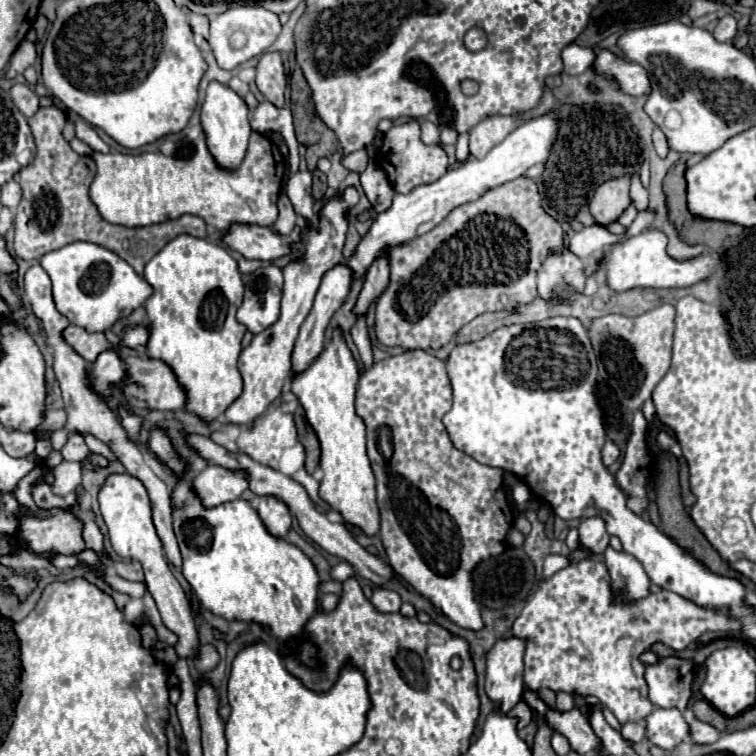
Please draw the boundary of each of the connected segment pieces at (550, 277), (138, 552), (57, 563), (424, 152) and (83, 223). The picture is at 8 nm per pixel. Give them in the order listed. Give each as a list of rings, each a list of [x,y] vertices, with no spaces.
[[[564,233],[564,243],[558,253],[550,253],[544,265],[538,273],[538,293],[544,299],[550,299],[554,293],[560,293],[564,285],[570,291],[582,291],[586,273],[584,273],[584,261],[578,259],[570,249],[570,235]]]
[[[128,473],[110,475],[104,483],[104,487],[100,489],[98,501],[100,501],[100,513],[108,525],[112,549],[122,559],[136,559],[142,563],[148,591],[152,593],[154,601],[158,605],[164,625],[180,637],[178,643],[174,645],[178,657],[194,657],[198,651],[198,631],[196,631],[196,625],[192,619],[192,609],[190,609],[190,603],[188,603],[180,583],[172,575],[172,569],[170,569],[168,559],[164,557],[164,549],[160,545],[160,537],[156,537],[156,529],[152,525],[150,499],[148,499],[144,485]]]
[[[56,553],[56,555],[50,557],[50,563],[54,567],[58,567],[58,569],[64,569],[64,567],[72,567],[72,565],[76,565],[80,561],[74,555],[60,555],[60,553]]]
[[[408,121],[402,125],[394,125],[382,141],[382,147],[378,149],[376,163],[380,169],[386,171],[390,185],[396,193],[406,194],[414,187],[422,184],[430,184],[440,179],[448,171],[448,155],[440,145],[424,145],[420,139],[420,123]]]
[[[42,107],[38,113],[28,117],[32,137],[36,141],[36,155],[30,165],[20,169],[18,183],[22,187],[22,201],[16,207],[14,219],[14,255],[26,261],[40,259],[44,253],[56,251],[74,241],[90,241],[102,245],[142,275],[144,265],[174,237],[188,233],[194,237],[206,237],[206,223],[196,215],[182,215],[172,221],[164,221],[150,227],[120,227],[104,221],[94,203],[88,197],[88,187],[96,175],[92,157],[78,155],[72,151],[68,141],[62,137],[64,115],[56,107]]]

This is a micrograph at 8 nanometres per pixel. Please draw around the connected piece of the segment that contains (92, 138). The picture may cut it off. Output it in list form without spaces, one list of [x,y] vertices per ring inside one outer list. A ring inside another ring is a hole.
[[[84,119],[76,121],[76,137],[80,141],[84,141],[92,151],[100,151],[100,153],[108,153],[110,151],[108,145],[98,137],[98,133]]]

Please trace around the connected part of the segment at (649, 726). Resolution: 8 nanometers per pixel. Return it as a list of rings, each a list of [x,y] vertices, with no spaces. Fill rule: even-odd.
[[[656,707],[646,719],[646,737],[658,747],[674,751],[684,739],[690,737],[690,729],[678,709]]]

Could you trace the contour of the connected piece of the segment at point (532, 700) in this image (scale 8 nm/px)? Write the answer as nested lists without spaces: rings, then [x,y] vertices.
[[[532,691],[524,693],[524,701],[540,717],[544,717],[552,729],[556,729],[558,733],[562,733],[570,741],[570,747],[576,753],[590,755],[590,753],[598,753],[602,749],[600,737],[590,727],[588,717],[584,717],[578,709],[572,709],[570,713],[560,713],[556,709],[548,709],[546,703],[542,699],[538,699],[538,695],[532,693]]]

